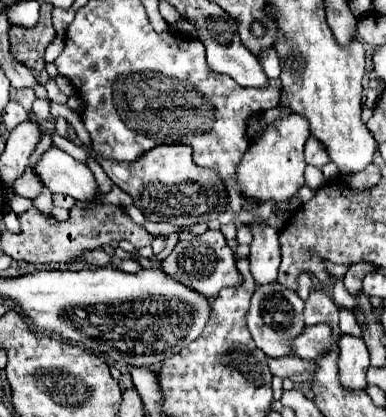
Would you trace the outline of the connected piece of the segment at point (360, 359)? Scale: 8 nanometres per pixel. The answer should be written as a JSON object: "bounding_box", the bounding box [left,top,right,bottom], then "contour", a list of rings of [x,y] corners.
{"bounding_box":[339,334,369,392],"contour":[[[345,334],[339,340],[339,380],[343,380],[343,388],[351,390],[351,392],[365,390],[367,388],[367,380],[365,380],[367,368],[369,368],[369,352],[367,352],[365,342],[357,336]]]}

